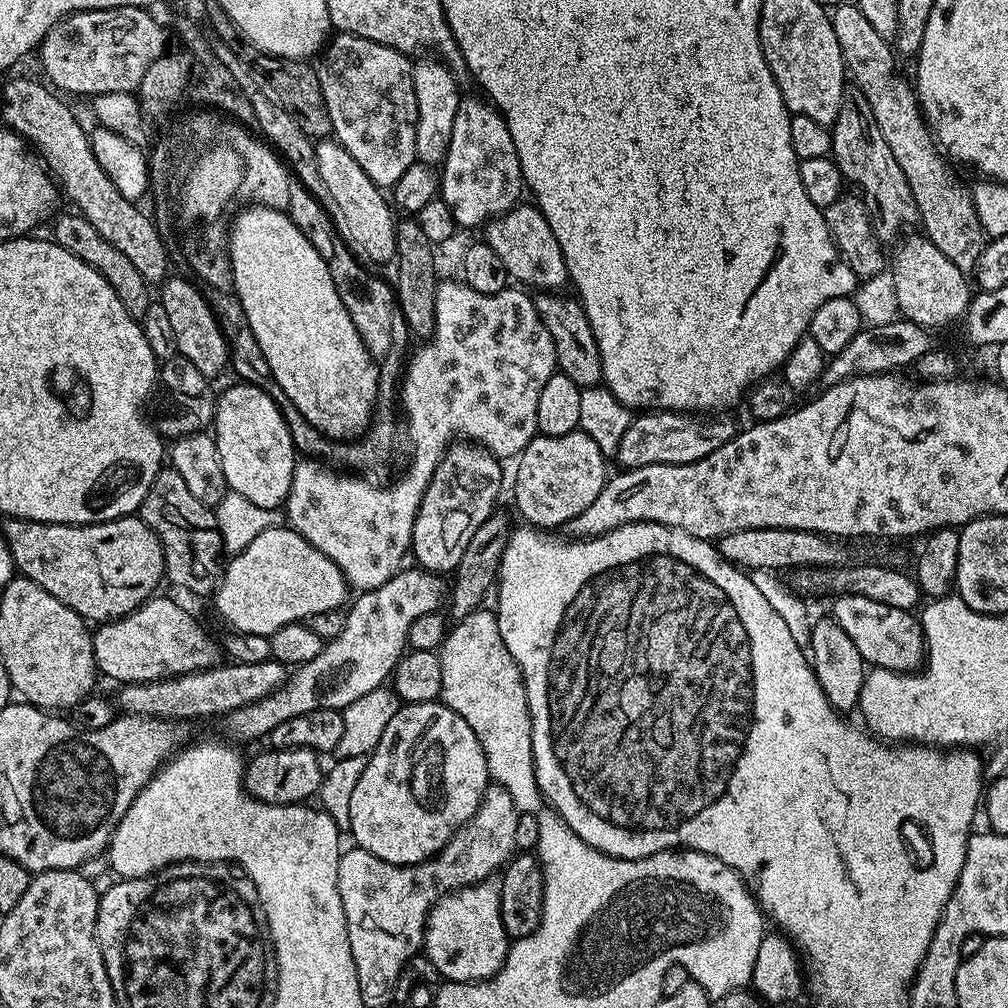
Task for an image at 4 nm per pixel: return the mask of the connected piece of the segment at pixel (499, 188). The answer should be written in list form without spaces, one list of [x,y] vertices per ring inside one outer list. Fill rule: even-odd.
[[[465,95],[458,102],[448,152],[438,176],[439,199],[450,206],[450,214],[461,229],[479,229],[495,216],[509,212],[526,188],[518,150],[514,150],[514,138],[510,138],[504,117],[495,104],[477,96]]]

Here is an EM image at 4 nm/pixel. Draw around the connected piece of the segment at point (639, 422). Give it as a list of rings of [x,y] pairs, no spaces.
[[[648,410],[637,415],[624,432],[618,446],[616,460],[625,469],[641,468],[651,464],[689,464],[714,454],[718,446],[726,446],[734,438],[738,425],[728,414],[693,414],[690,412],[669,412]]]

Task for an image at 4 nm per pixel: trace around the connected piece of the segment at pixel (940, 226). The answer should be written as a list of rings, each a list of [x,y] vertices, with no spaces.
[[[859,3],[840,4],[836,9],[834,7],[831,9],[830,15],[834,34],[838,34],[838,46],[842,50],[847,75],[851,83],[853,80],[864,91],[862,96],[872,107],[872,119],[876,122],[876,128],[882,130],[882,138],[886,138],[886,146],[890,146],[898,166],[902,166],[902,174],[906,174],[906,182],[910,182],[910,194],[914,194],[918,224],[919,227],[924,227],[921,228],[923,235],[927,236],[930,242],[934,242],[934,246],[938,246],[938,250],[942,250],[942,254],[946,254],[946,258],[950,258],[950,262],[954,262],[958,270],[962,270],[965,274],[975,273],[976,265],[980,263],[980,255],[984,252],[986,237],[984,227],[978,222],[969,185],[964,185],[956,177],[957,169],[938,151],[928,121],[920,111],[915,87],[909,81],[907,84],[902,77],[896,76],[896,64],[892,61],[893,45],[882,34],[878,34],[874,26],[870,26],[866,14],[862,14]]]

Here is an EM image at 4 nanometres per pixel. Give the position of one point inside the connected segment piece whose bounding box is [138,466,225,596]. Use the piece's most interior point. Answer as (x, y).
(189, 534)

